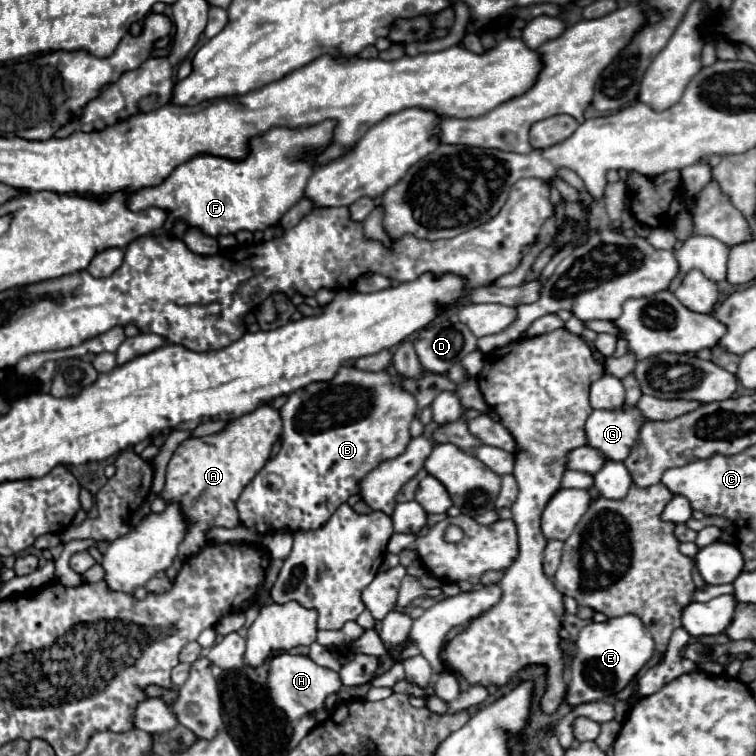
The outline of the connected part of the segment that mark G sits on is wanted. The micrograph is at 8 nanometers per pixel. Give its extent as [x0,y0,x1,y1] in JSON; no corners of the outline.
[585,407,645,461]

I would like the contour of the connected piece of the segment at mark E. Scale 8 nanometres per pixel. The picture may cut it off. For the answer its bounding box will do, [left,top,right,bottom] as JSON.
[565,612,655,707]

